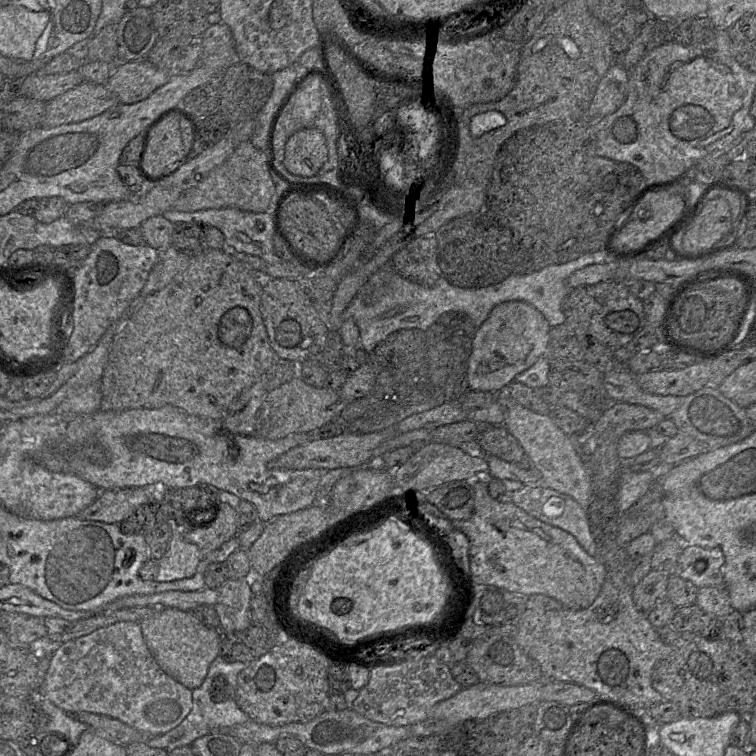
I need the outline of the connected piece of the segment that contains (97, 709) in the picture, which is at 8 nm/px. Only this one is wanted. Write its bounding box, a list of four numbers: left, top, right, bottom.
[39,621,193,737]

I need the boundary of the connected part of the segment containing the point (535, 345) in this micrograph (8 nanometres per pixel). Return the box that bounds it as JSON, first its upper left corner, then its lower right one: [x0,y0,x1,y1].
[468,301,550,391]

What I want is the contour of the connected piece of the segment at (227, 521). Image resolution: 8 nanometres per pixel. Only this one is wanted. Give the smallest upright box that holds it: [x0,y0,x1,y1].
[183,501,238,558]

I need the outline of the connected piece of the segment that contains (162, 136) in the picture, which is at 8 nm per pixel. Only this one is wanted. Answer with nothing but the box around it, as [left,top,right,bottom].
[141,115,184,175]

